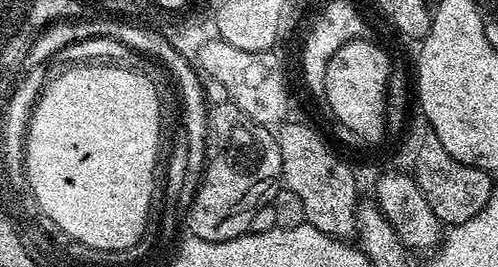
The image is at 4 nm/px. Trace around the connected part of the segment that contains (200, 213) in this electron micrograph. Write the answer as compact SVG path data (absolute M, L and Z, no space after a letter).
M231 100L211 107L207 115L204 168L198 178L200 187L188 206L187 233L193 238L202 239L205 244L213 244L249 233L250 224L246 224L246 218L230 222L226 212L242 196L242 192L260 178L266 178L266 186L262 188L262 205L269 205L274 199L283 170L277 135L269 127L249 122Z

